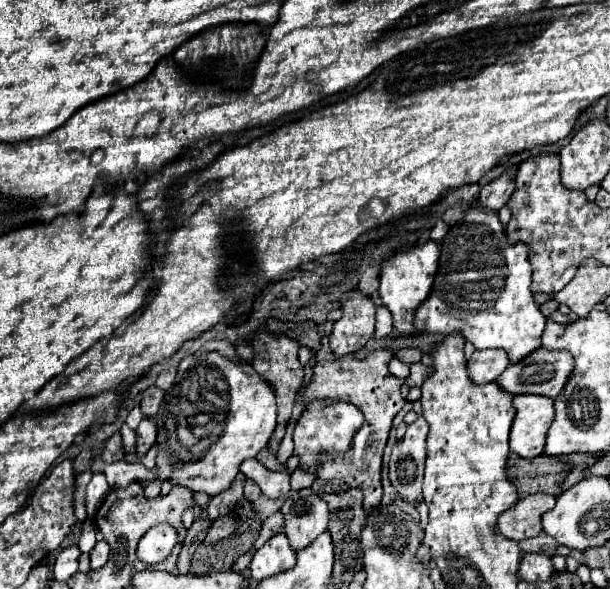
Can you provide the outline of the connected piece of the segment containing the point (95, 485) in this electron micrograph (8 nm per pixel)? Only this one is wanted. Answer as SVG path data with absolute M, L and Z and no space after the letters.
M96 473L86 487L86 513L88 513L88 517L92 517L98 511L98 507L106 499L108 491L110 491L110 487L106 483L104 473Z

